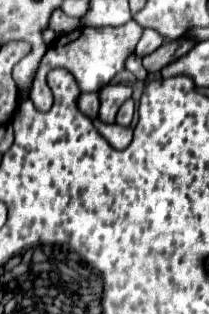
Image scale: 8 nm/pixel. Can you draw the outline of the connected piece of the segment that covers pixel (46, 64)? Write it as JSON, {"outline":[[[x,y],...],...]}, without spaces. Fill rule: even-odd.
{"outline":[[[132,19],[124,26],[118,26],[118,28],[114,28],[114,26],[78,28],[74,34],[66,34],[66,36],[58,38],[48,48],[48,52],[44,54],[44,58],[40,62],[38,74],[36,74],[32,90],[30,90],[30,100],[34,102],[34,106],[38,110],[48,110],[50,108],[50,92],[48,92],[48,84],[46,84],[46,74],[54,68],[68,70],[76,78],[76,84],[80,86],[82,92],[98,92],[118,72],[124,70],[124,60],[134,50],[142,32],[144,32],[144,28]]]}

